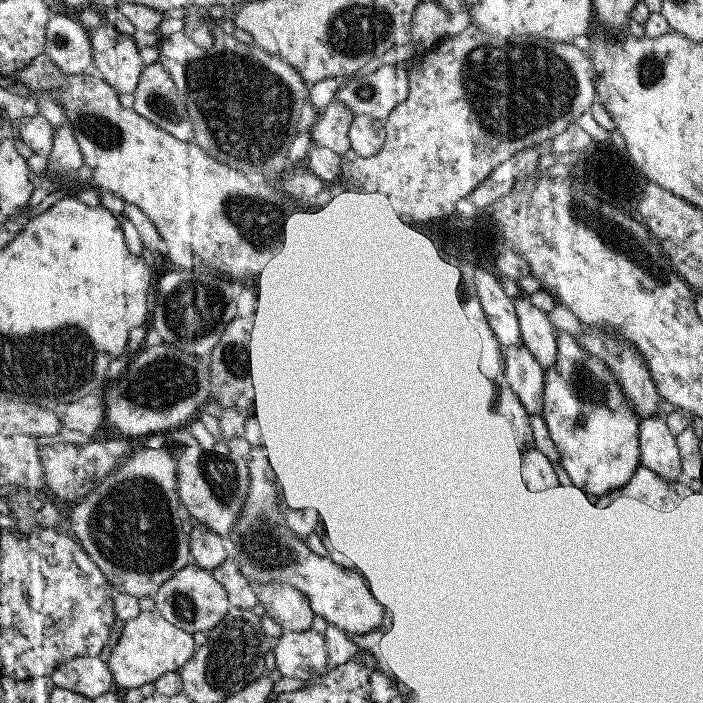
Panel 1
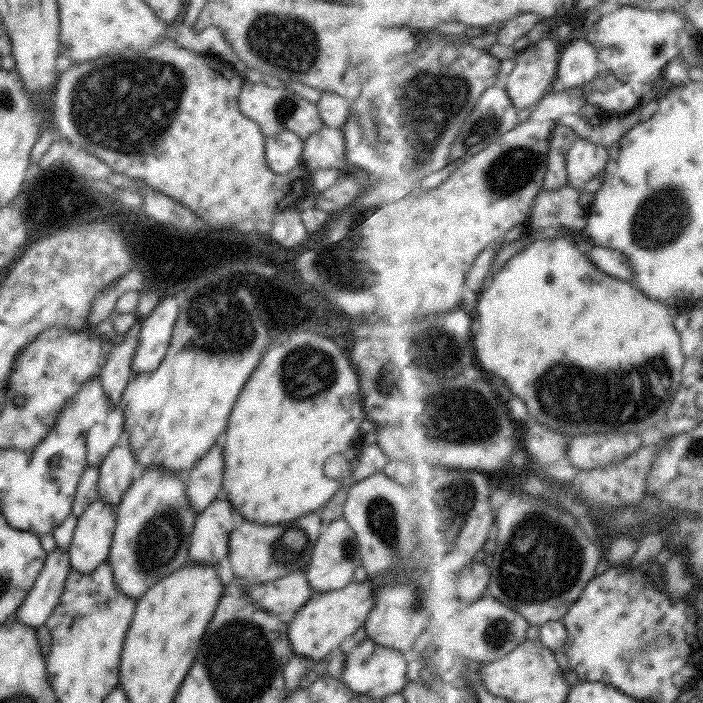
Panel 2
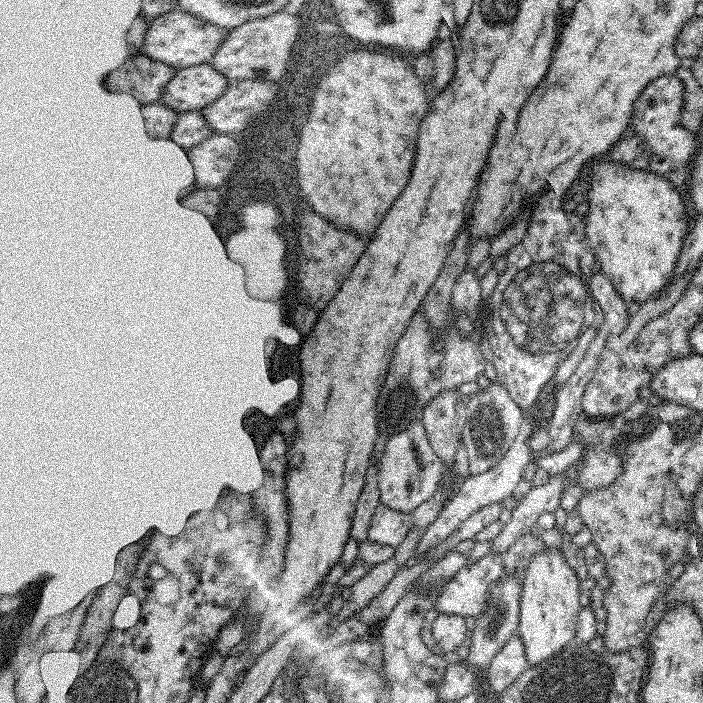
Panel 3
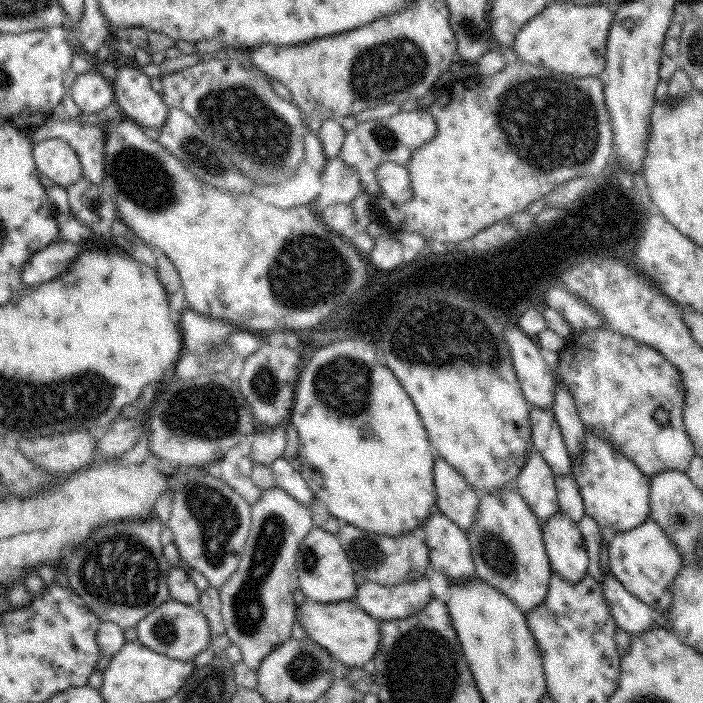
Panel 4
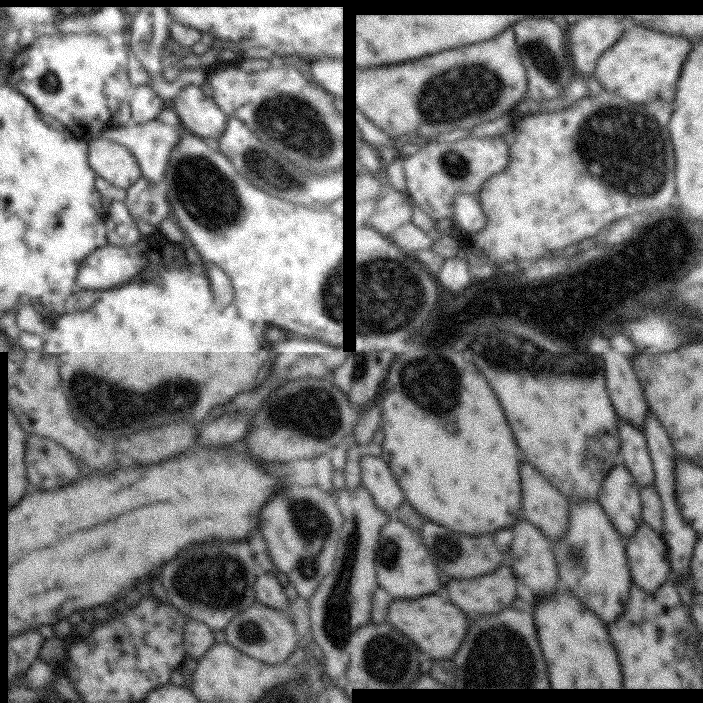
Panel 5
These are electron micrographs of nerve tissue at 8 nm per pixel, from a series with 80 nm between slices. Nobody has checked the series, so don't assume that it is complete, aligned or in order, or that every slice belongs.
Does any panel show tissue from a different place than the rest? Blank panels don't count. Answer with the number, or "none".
3

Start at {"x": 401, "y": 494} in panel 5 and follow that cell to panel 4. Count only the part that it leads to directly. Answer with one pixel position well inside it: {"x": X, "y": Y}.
{"x": 292, "y": 481}

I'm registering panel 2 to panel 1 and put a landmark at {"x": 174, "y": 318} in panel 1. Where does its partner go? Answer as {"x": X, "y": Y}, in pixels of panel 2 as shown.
{"x": 457, "y": 356}

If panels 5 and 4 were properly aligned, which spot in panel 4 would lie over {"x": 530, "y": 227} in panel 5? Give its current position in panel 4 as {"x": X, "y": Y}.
{"x": 465, "y": 201}

